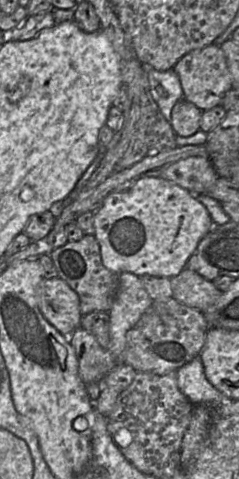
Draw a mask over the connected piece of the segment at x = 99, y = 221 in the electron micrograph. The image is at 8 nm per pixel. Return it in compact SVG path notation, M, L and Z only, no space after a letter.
M159 176L159 177L144 177L134 181L122 190L110 193L94 214L95 234L101 251L103 265L110 271L121 274L130 272L138 276L151 275L155 277L173 278L179 275L185 268L189 258L195 252L198 243L201 239L215 226L207 208L188 190L181 186Z

